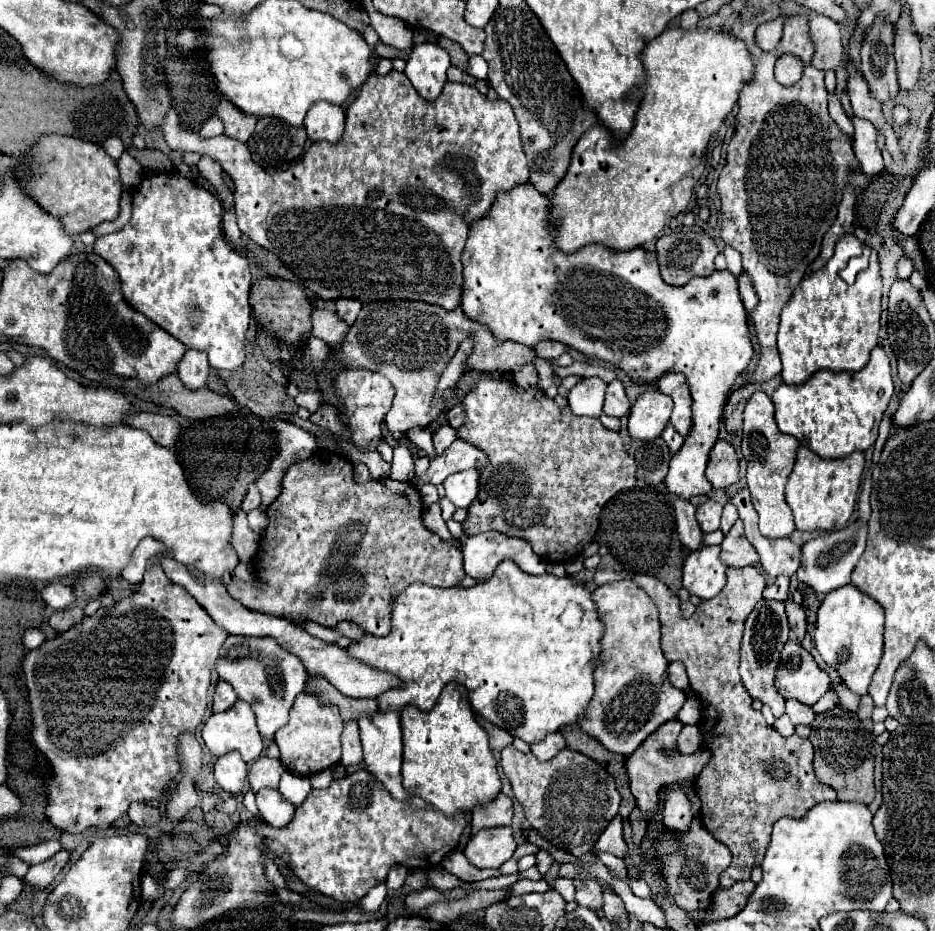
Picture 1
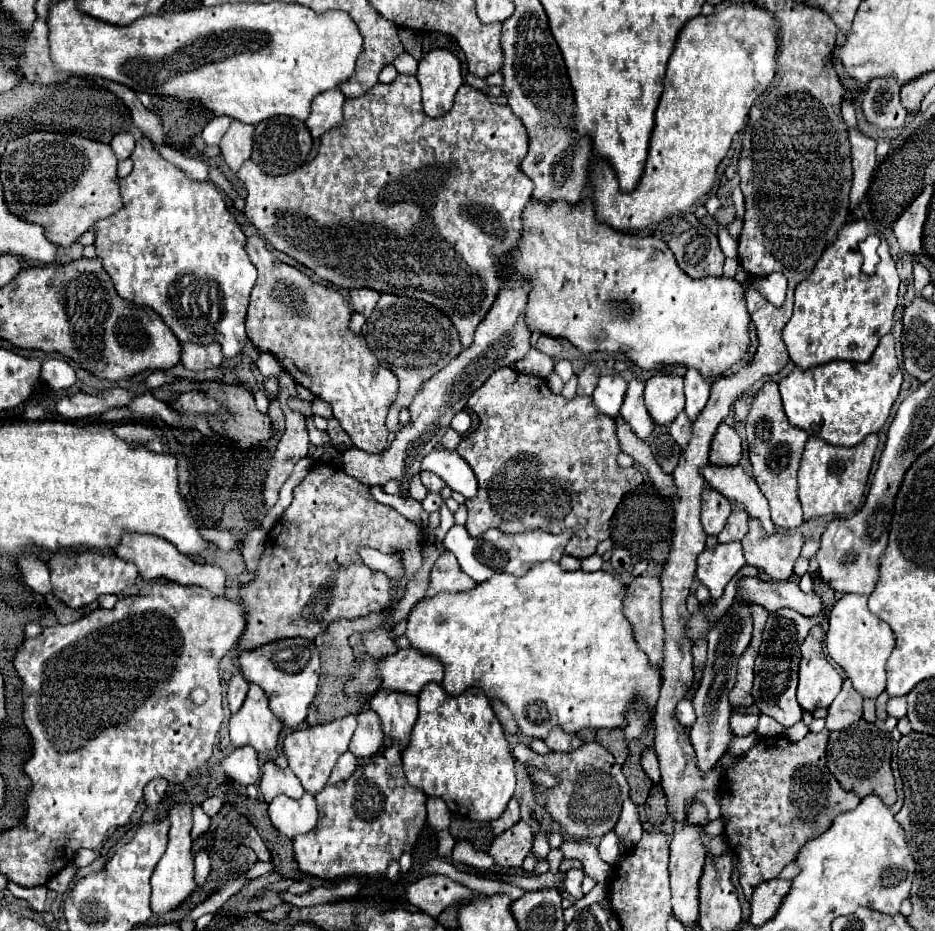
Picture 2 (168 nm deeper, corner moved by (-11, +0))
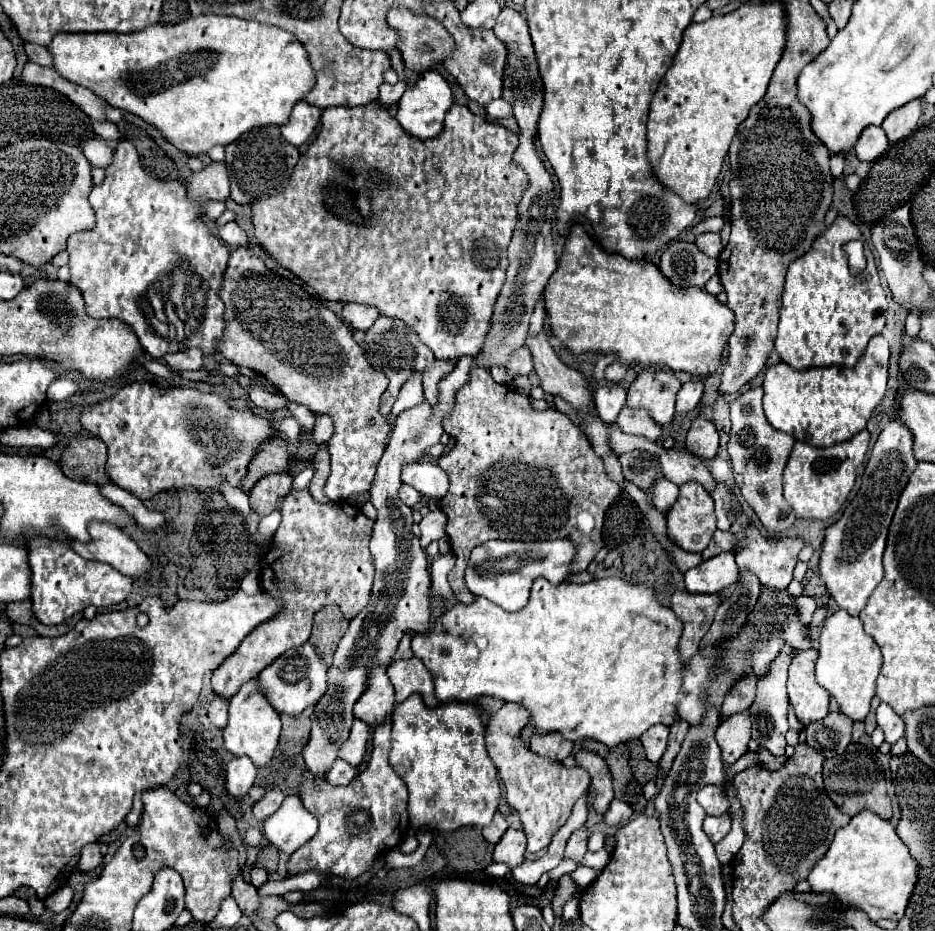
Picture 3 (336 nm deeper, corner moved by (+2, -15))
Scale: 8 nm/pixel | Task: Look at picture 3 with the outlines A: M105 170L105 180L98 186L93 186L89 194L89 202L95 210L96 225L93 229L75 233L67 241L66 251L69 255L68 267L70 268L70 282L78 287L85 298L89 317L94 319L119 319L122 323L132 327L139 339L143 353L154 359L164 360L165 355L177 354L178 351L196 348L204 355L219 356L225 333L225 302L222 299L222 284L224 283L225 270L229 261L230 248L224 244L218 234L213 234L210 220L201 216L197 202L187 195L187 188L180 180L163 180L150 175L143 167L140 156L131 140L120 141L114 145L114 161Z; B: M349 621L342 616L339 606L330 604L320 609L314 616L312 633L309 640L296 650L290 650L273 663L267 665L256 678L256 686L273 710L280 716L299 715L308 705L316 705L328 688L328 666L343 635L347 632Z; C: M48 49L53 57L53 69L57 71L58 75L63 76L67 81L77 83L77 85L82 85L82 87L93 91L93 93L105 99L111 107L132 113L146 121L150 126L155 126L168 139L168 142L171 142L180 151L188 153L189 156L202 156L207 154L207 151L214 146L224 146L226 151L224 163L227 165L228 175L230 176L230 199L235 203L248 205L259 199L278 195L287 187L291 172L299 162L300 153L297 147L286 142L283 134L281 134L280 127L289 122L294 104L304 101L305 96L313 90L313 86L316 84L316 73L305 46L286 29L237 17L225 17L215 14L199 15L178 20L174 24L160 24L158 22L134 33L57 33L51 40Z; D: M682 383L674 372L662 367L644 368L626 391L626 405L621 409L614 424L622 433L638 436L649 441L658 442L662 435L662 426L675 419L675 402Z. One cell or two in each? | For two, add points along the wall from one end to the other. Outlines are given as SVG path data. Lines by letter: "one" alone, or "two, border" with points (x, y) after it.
A: one
B: two, border (308, 640), (314, 651), (327, 666)
C: two, border (279, 128), (274, 124), (259, 126), (240, 134), (224, 146)
D: two, border (627, 403), (633, 408), (644, 409), (649, 417), (661, 426)

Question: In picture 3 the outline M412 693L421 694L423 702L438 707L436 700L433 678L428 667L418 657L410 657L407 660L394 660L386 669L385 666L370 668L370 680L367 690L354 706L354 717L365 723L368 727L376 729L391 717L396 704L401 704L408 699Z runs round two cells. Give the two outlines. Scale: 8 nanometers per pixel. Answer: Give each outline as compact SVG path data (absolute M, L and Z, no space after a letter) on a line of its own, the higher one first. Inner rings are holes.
M410 657L407 660L394 660L387 668L390 683L395 690L396 704L401 704L412 693L421 694L423 702L438 707L433 678L428 667L418 657Z
M385 666L370 668L368 687L354 706L354 717L374 730L391 717L395 707L395 690L387 669Z

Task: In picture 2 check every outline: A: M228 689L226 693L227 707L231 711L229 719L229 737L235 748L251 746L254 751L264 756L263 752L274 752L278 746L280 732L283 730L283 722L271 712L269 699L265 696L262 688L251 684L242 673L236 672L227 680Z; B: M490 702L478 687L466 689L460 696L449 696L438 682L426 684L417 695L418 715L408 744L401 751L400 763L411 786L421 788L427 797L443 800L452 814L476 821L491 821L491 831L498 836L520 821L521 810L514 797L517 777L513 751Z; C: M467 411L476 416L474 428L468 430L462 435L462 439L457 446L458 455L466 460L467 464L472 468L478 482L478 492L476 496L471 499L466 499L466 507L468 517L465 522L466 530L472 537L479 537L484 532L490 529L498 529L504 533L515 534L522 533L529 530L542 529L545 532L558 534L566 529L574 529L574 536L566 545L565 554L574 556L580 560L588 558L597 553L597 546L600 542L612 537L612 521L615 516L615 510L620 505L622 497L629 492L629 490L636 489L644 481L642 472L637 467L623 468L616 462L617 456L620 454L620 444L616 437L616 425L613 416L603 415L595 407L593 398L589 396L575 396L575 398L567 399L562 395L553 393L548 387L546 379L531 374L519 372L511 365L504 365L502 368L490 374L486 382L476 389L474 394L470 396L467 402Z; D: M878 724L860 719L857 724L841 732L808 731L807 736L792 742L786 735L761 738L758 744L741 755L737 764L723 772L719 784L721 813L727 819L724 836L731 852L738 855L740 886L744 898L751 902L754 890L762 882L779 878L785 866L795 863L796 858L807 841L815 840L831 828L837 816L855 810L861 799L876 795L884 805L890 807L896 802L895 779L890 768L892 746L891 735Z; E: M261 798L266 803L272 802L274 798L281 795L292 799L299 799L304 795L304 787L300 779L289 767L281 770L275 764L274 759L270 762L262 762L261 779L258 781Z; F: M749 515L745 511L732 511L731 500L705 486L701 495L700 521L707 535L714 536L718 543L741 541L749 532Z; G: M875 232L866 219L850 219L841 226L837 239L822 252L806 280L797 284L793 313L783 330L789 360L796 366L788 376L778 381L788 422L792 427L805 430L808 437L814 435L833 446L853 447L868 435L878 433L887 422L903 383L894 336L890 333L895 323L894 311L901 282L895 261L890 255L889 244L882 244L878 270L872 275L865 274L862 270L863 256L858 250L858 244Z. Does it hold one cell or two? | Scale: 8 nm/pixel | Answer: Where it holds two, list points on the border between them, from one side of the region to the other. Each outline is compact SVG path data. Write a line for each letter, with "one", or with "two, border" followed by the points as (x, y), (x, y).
A: two, border (249, 683), (241, 706), (231, 713)
B: two, border (513, 797), (507, 802), (503, 812), (491, 821)
C: one
D: two, border (830, 732), (826, 744), (826, 767), (843, 789), (851, 791), (861, 798)
E: one
F: two, border (733, 511), (727, 517), (717, 536)
G: two, border (889, 333), (886, 333), (879, 340), (866, 361), (839, 359), (805, 369), (796, 367)

